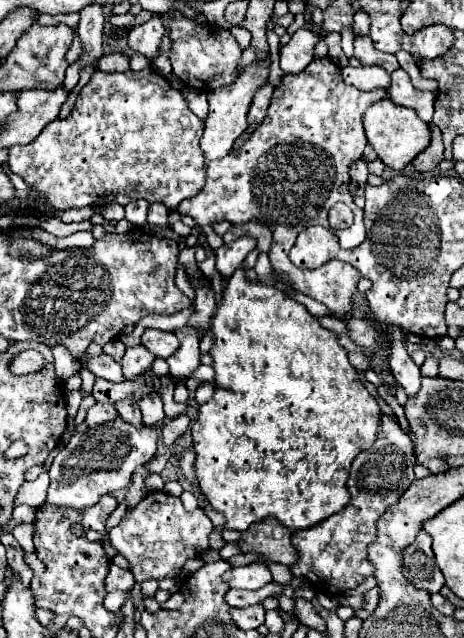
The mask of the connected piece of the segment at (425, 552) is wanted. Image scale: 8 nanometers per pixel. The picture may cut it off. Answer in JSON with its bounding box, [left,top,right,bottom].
[402,530,444,592]

